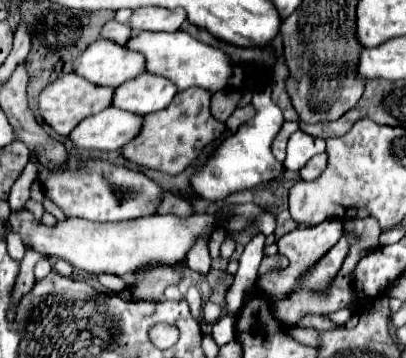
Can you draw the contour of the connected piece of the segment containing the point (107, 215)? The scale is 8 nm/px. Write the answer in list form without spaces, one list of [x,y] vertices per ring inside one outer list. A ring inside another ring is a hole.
[[[87,161],[81,169],[51,173],[43,187],[45,195],[49,195],[67,217],[83,217],[89,221],[123,221],[153,215],[161,195],[161,189],[143,173],[115,167],[105,161]]]

